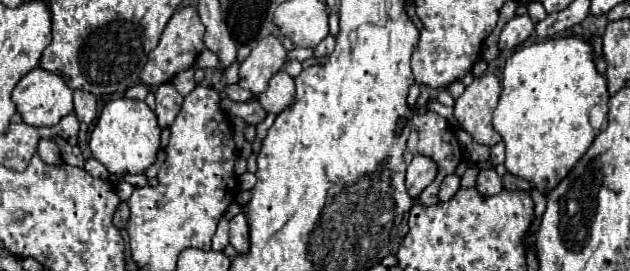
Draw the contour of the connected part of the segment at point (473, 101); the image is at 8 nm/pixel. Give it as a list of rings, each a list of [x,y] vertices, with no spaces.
[[[483,74],[455,100],[455,118],[475,142],[493,146],[501,136],[493,130],[491,116],[501,96],[501,82],[495,74]]]

